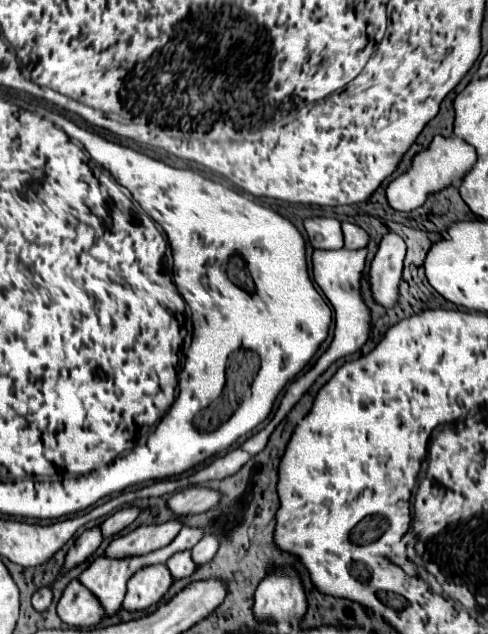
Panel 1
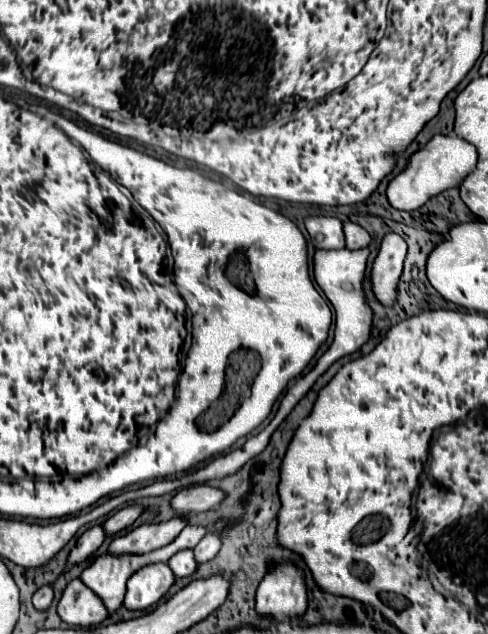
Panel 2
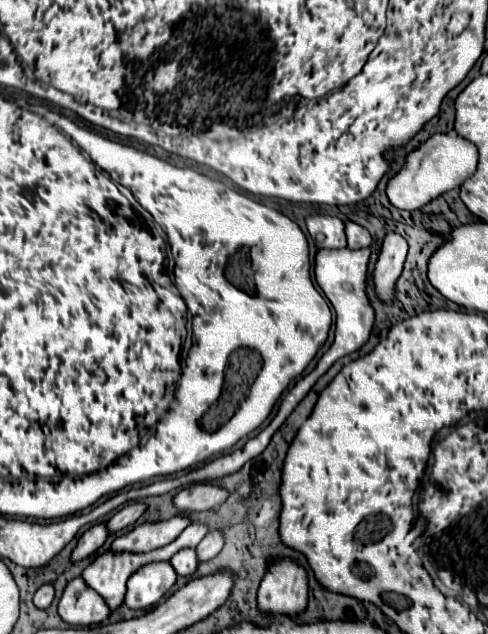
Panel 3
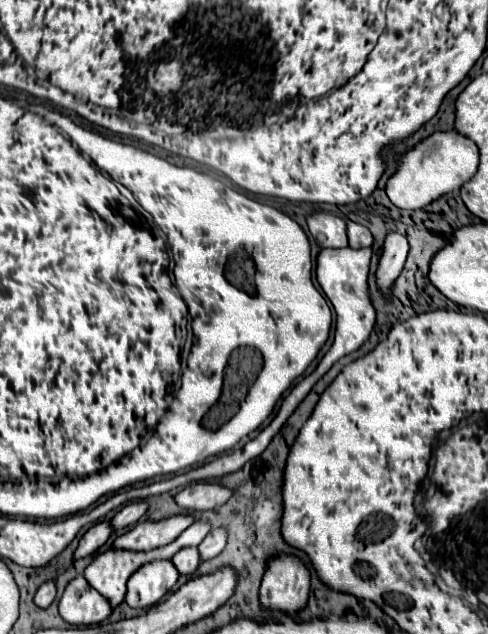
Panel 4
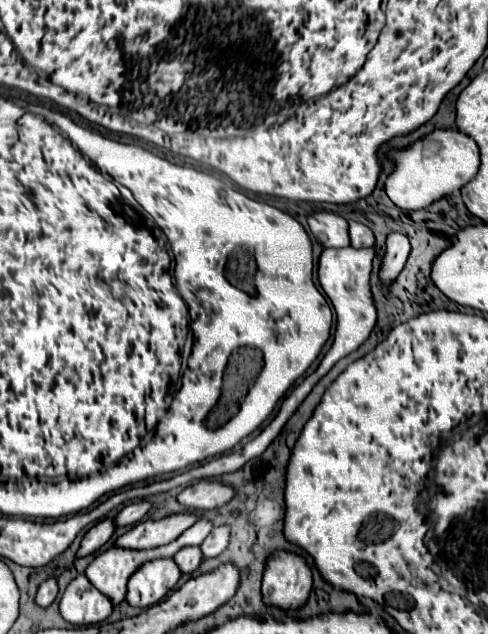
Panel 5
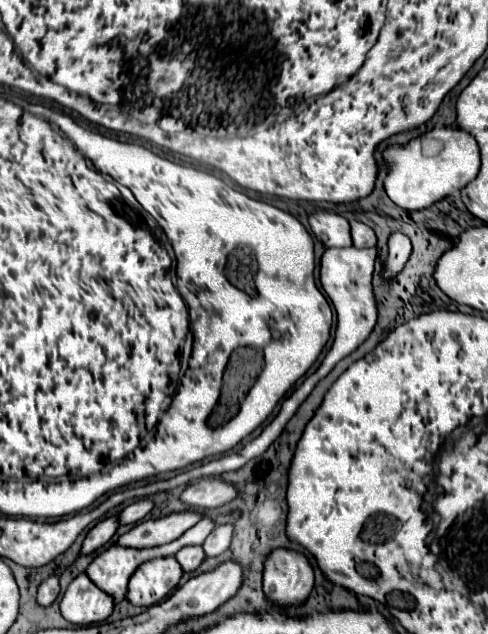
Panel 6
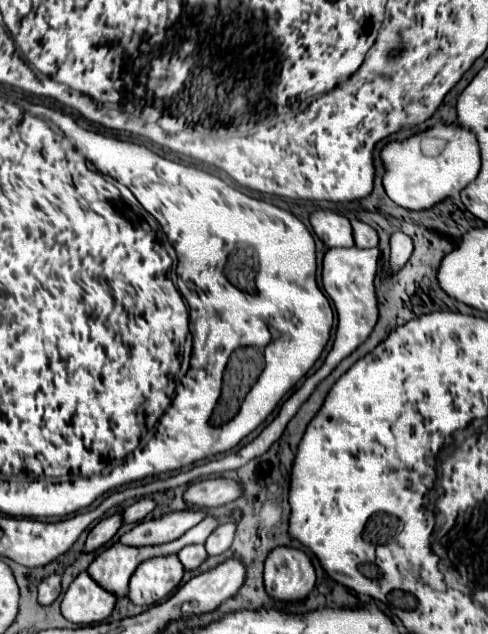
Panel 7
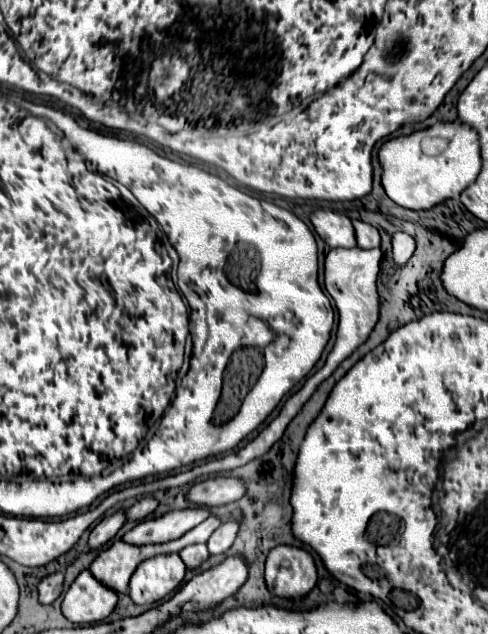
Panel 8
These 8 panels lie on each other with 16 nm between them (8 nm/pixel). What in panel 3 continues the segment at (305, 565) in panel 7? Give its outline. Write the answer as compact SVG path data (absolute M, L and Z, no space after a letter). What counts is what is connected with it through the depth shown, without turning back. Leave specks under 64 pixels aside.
M292 560L272 564L258 588L258 610L274 616L296 616L306 610L306 570Z

